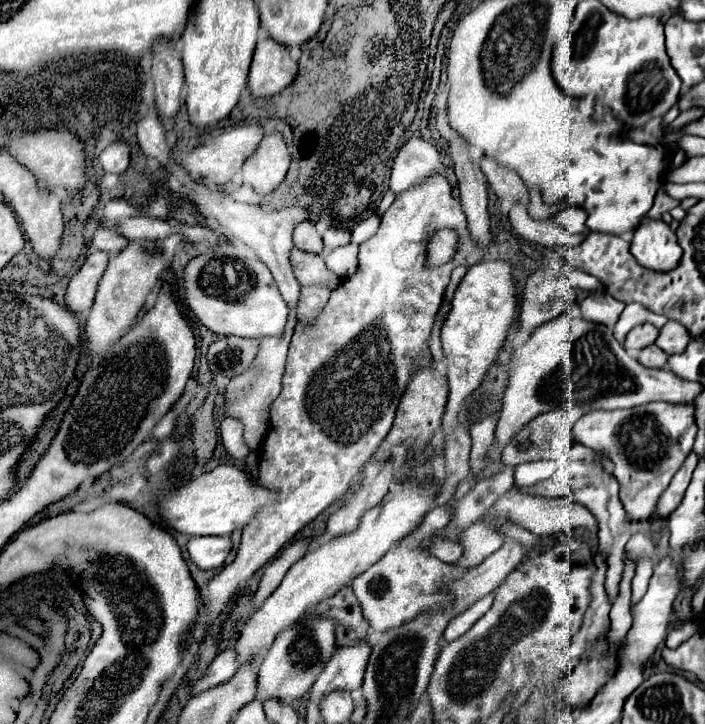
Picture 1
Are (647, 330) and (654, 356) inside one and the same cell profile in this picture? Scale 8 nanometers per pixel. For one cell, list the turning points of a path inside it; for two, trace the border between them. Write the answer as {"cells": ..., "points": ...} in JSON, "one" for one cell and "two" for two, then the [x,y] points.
{"cells":"two","points":[[636,353],[638,351],[641,351],[643,348],[647,348],[647,346],[652,346],[653,344],[655,344]]}

